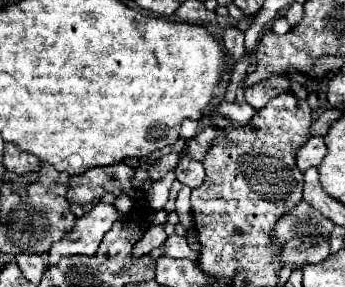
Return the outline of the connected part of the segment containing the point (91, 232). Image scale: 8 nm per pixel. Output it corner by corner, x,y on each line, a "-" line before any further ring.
97,202
89,212
83,214
83,218
75,222
73,232
65,236
65,240
69,240
71,244
65,244
65,240
61,240
59,244
51,246
51,250
47,252
47,264
57,264
63,256
73,256
73,254
93,256
105,232
109,232
117,220
119,212
113,204

